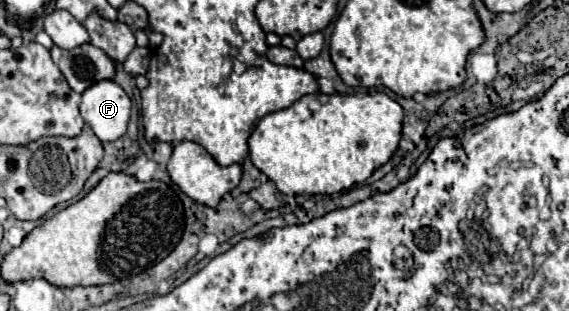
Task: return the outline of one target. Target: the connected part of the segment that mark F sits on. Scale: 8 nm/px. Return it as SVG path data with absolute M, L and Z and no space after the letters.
M109 79L97 81L83 93L81 115L101 141L115 141L127 131L131 99Z

